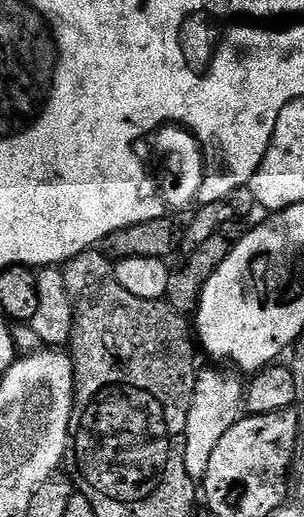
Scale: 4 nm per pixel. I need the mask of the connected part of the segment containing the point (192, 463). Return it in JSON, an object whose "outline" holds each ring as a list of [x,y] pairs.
{"outline":[[[212,367],[216,369],[199,370],[196,378],[196,386],[194,387],[194,399],[190,403],[190,415],[188,416],[188,426],[184,434],[186,435],[186,455],[184,462],[186,463],[186,471],[190,471],[193,479],[202,479],[206,475],[206,471],[210,467],[210,455],[214,455],[214,447],[218,447],[218,443],[222,440],[222,435],[226,435],[226,431],[230,431],[230,427],[234,427],[234,423],[239,421],[245,412],[244,395],[246,392],[245,382],[235,372],[223,373],[223,368]]]}

